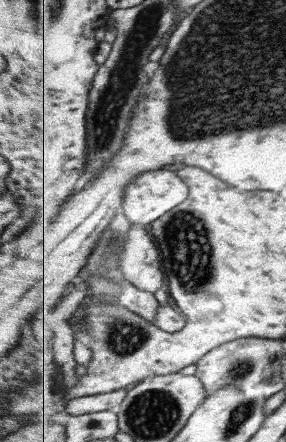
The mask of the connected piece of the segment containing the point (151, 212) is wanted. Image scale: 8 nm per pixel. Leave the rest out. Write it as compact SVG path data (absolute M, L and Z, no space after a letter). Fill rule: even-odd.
M165 169L151 170L133 178L133 182L125 188L122 210L133 224L145 226L145 224L153 224L169 210L185 202L187 196L189 196L189 186L181 176L177 175L177 172Z

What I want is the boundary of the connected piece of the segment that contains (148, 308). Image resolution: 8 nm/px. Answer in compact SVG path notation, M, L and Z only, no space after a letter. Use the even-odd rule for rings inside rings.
M126 279L122 280L121 295L119 295L117 302L128 310L143 316L146 320L152 322L152 324L154 324L154 319L160 306L153 292L140 290Z

